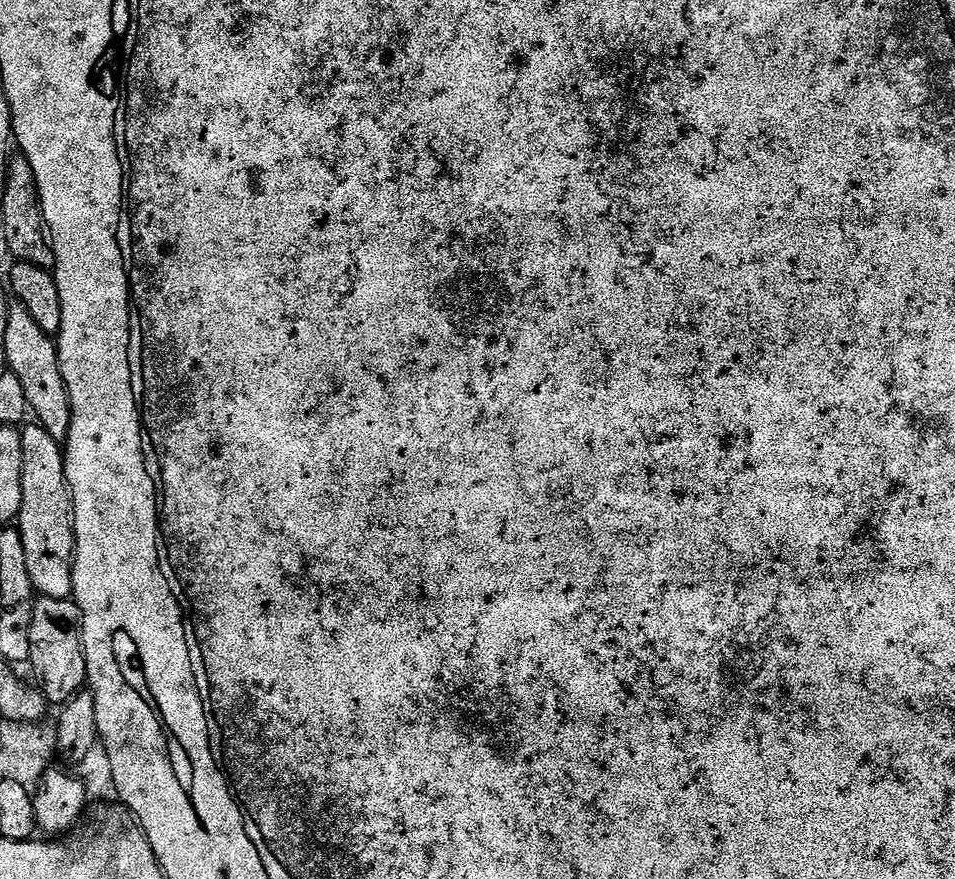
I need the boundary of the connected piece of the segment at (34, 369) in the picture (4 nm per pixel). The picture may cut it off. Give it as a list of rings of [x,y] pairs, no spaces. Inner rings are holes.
[[[18,302],[9,303],[8,306],[6,358],[8,359],[8,371],[18,374],[18,378],[22,381],[22,387],[26,393],[26,402],[35,423],[44,428],[46,434],[50,434],[50,438],[61,442],[67,441],[72,411],[70,410],[68,387],[62,378],[62,370],[60,369],[60,353],[57,341],[53,337],[48,336],[46,330],[42,330],[42,326],[38,326],[38,322],[34,322],[34,318],[30,315],[30,310],[26,310],[26,306],[22,306]]]

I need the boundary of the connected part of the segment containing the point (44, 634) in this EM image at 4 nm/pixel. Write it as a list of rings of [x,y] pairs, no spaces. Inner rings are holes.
[[[39,597],[31,616],[30,660],[35,683],[51,705],[62,706],[87,683],[80,611],[71,599]]]

